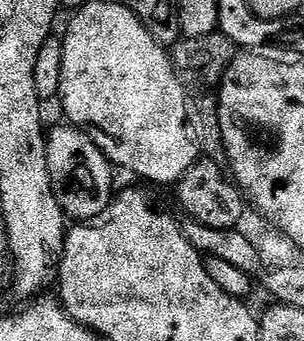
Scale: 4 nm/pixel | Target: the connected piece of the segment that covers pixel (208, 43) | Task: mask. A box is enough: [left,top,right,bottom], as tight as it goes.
[169,33,237,168]

